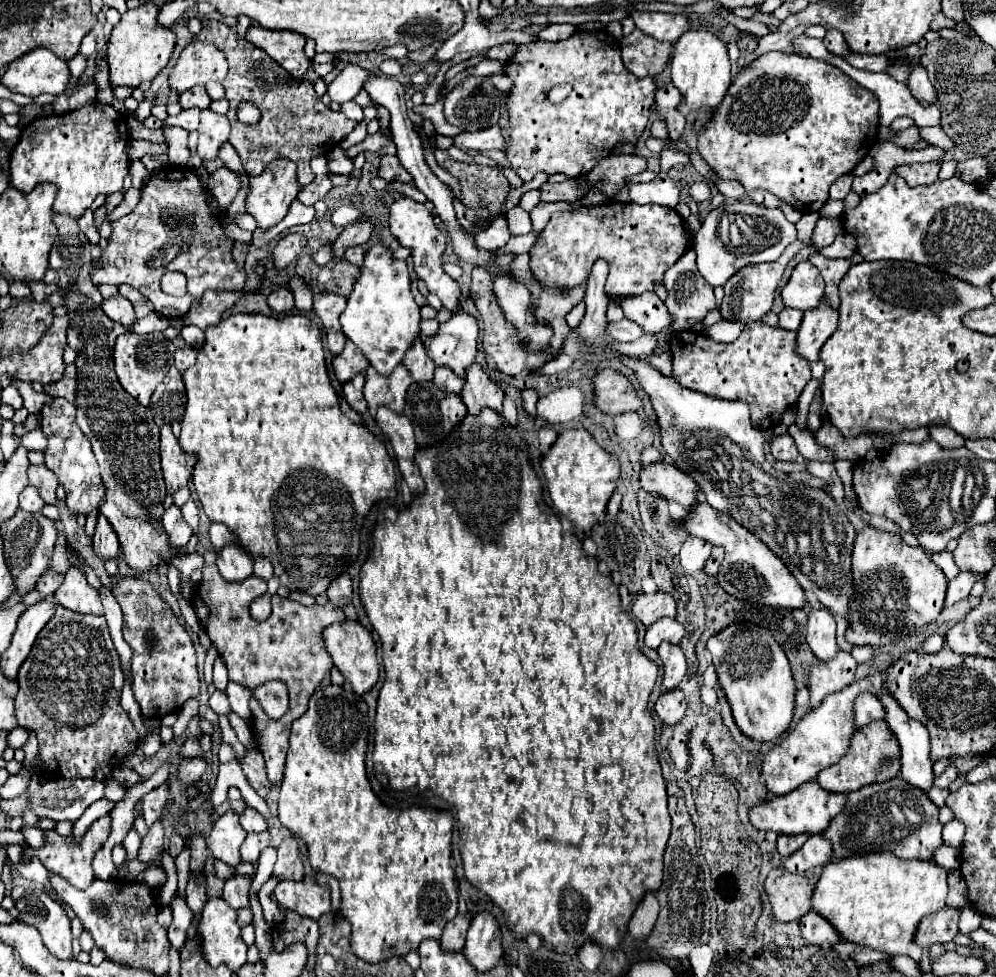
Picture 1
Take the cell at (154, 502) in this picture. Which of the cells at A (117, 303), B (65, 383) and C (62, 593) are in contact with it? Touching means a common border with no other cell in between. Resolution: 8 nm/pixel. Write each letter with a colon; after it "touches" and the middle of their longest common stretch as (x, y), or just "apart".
A: touches (111, 318)
B: touches (76, 382)
C: apart

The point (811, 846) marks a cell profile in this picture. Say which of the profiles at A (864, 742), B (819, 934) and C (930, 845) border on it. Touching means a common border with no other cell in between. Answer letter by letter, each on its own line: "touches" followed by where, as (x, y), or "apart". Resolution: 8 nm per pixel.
A: apart
B: apart
C: touches (831, 844)

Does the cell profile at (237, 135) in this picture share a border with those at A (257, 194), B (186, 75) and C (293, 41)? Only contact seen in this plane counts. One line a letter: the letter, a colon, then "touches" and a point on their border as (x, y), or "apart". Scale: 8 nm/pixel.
A: touches (279, 158)
B: touches (218, 50)
C: touches (272, 58)

